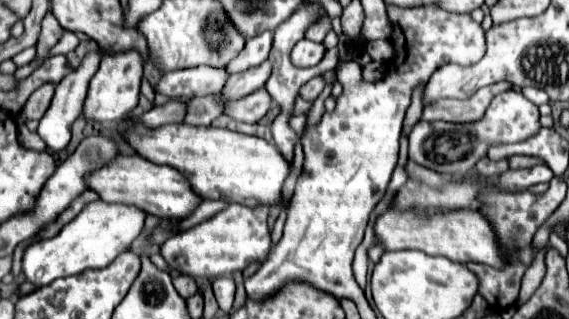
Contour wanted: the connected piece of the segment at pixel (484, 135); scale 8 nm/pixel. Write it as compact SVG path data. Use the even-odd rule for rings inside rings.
M509 90L497 94L483 120L477 122L425 122L419 120L409 134L409 158L421 166L429 166L431 170L439 170L443 174L467 174L475 168L477 160L487 156L487 150L491 146L499 144L515 144L523 142L539 132L539 110L533 102L529 102L521 92Z

